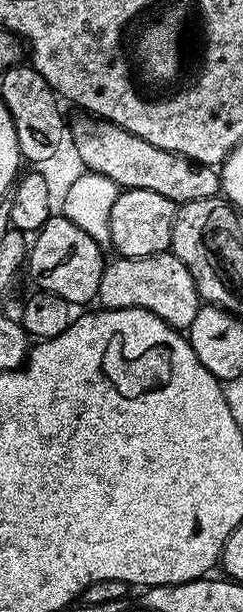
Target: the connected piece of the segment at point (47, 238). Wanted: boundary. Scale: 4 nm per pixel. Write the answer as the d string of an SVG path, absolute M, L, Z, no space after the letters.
M51 215L29 244L28 275L30 271L35 288L56 293L56 297L64 297L71 305L94 301L98 298L104 266L102 251L100 244L66 215Z

